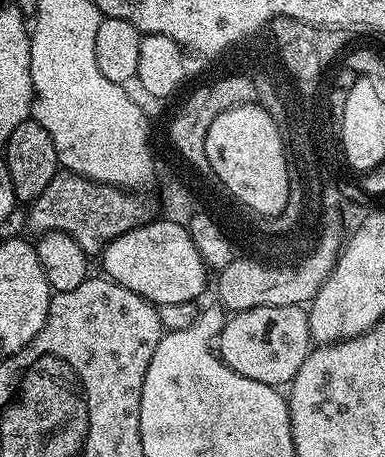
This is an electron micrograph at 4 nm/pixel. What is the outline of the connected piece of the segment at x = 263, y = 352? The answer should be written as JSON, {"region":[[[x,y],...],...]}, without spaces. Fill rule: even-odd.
{"region":[[[302,305],[295,306],[255,306],[251,310],[234,312],[228,317],[225,327],[216,337],[215,348],[223,363],[244,378],[274,386],[285,386],[299,374],[299,366],[309,356],[309,314]]]}

